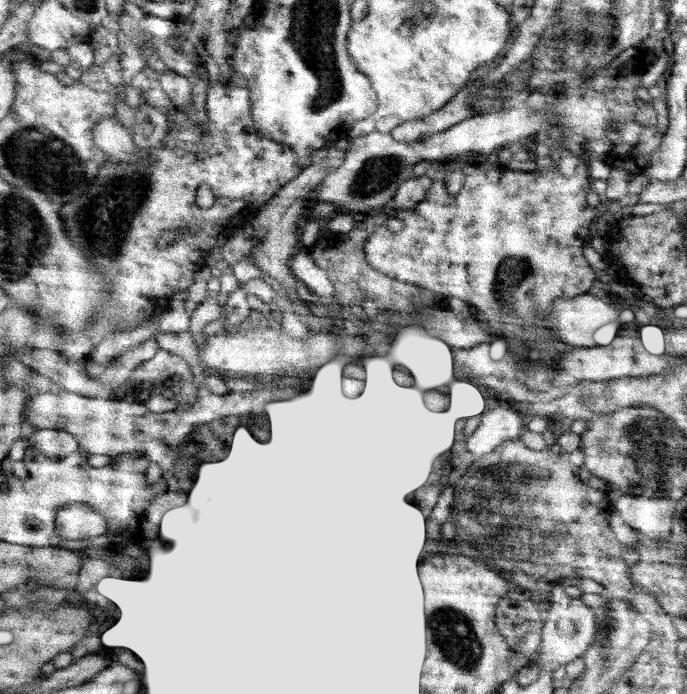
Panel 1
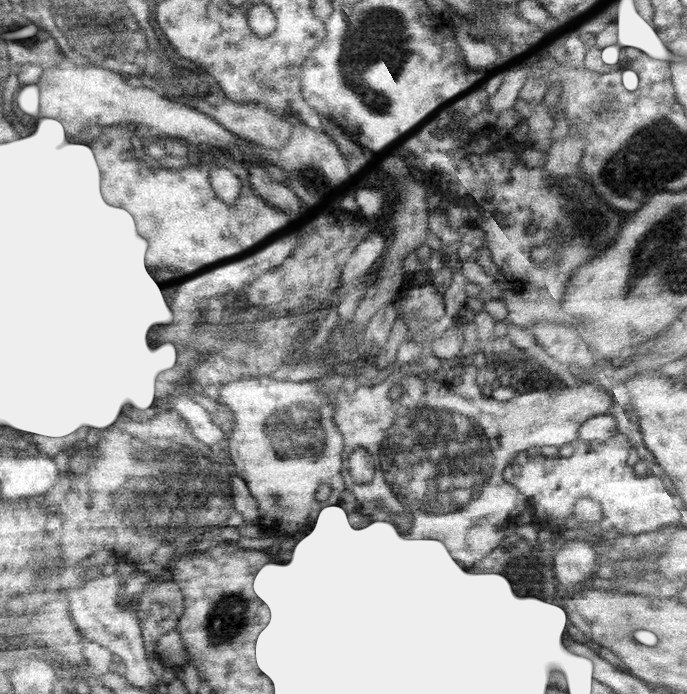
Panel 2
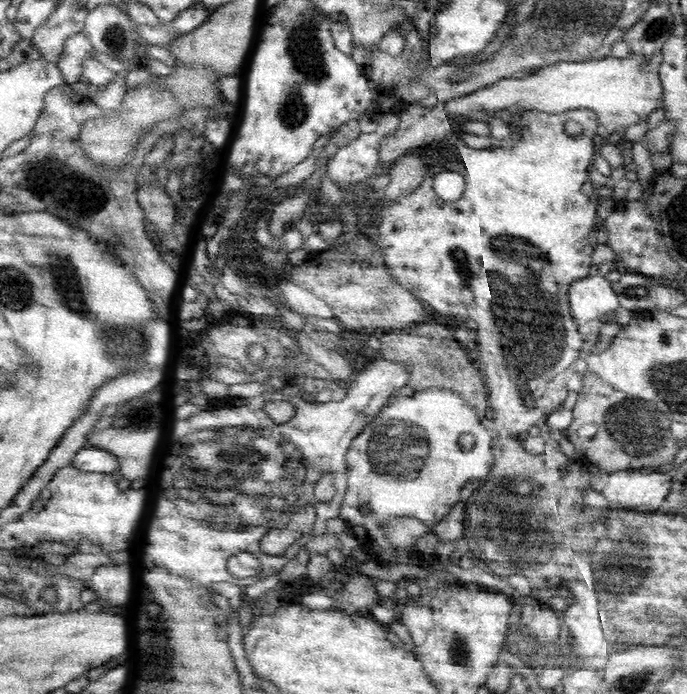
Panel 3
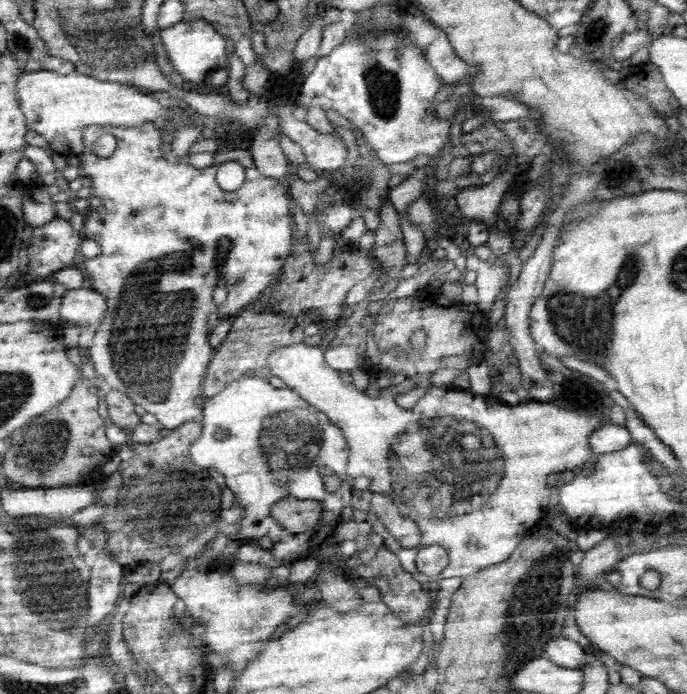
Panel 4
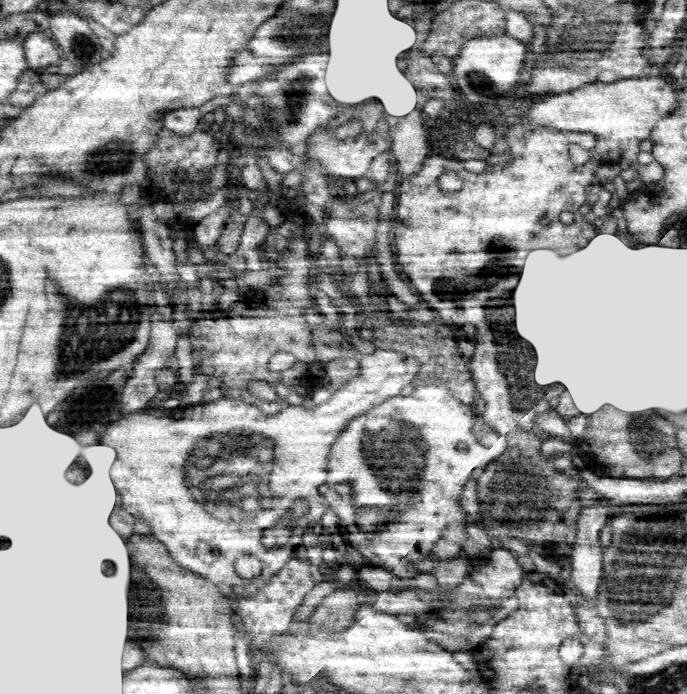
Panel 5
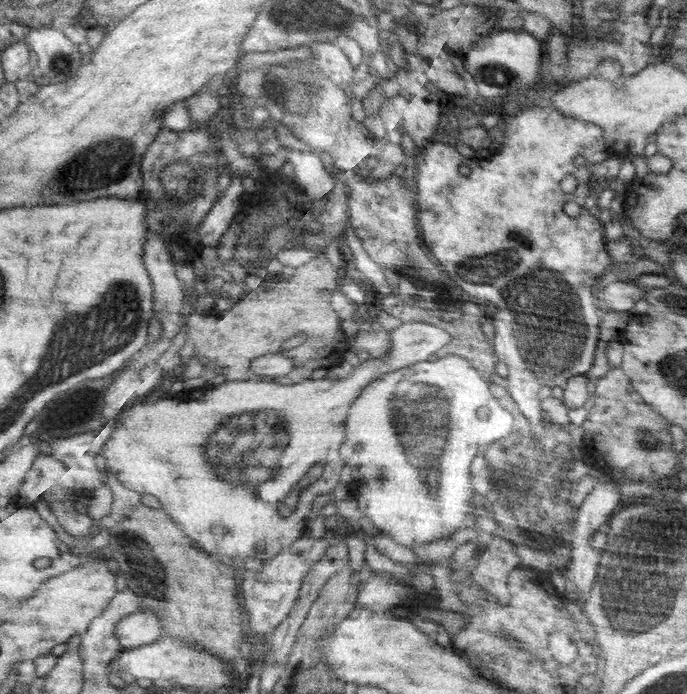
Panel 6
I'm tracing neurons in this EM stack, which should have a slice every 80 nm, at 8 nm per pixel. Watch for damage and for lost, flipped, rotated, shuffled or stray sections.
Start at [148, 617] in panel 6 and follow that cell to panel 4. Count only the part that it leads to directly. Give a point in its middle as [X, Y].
[563, 652]

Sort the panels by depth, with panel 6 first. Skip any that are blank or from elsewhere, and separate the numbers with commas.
6, 5, 4, 3, 2, 1

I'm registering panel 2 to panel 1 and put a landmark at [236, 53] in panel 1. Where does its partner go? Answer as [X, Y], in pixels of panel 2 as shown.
[470, 68]

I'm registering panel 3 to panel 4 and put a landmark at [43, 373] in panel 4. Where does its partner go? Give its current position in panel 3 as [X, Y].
[633, 359]

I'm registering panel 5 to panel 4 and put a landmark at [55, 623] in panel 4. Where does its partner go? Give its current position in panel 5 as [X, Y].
[638, 615]

